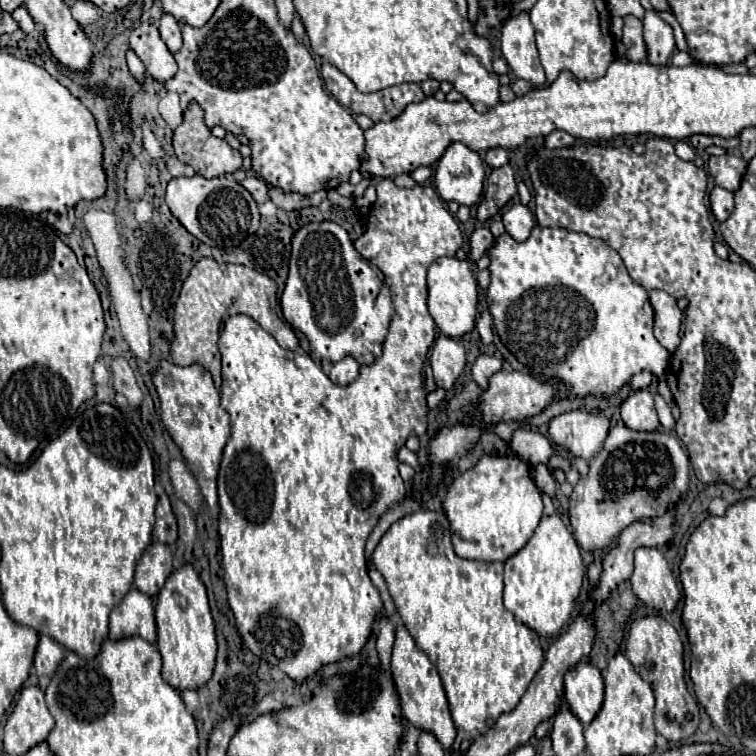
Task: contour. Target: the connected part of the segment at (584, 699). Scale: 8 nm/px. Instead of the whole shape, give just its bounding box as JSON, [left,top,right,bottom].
[564,661,604,725]

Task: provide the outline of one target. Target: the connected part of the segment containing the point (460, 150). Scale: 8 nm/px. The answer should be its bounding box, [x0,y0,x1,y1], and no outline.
[436,143,484,207]

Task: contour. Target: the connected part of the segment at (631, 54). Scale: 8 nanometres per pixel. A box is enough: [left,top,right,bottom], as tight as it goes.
[622,17,646,63]

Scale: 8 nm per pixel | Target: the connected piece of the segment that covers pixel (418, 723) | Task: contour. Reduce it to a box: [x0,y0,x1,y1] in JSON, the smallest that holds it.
[392,625,456,751]

